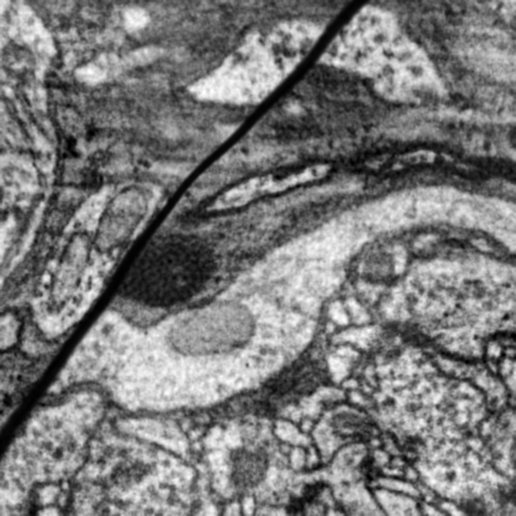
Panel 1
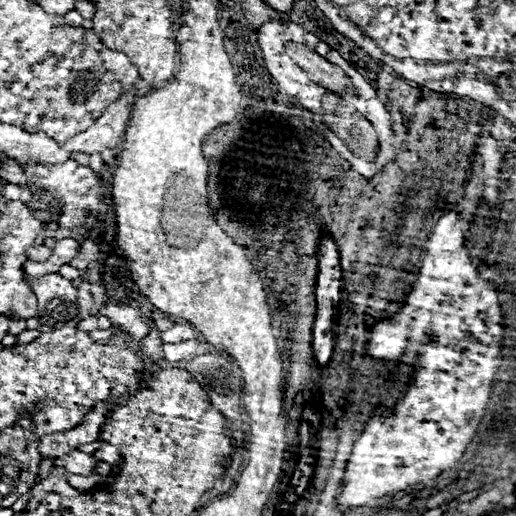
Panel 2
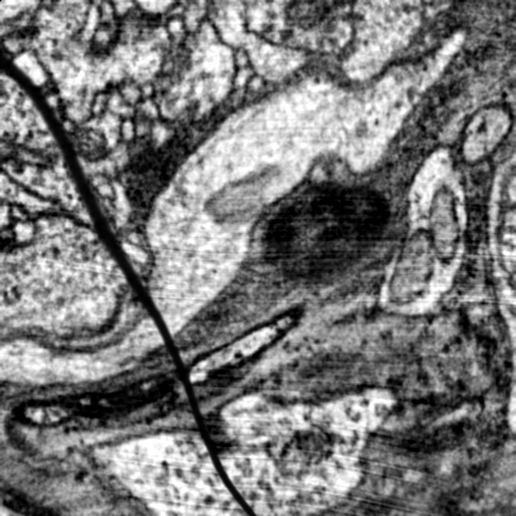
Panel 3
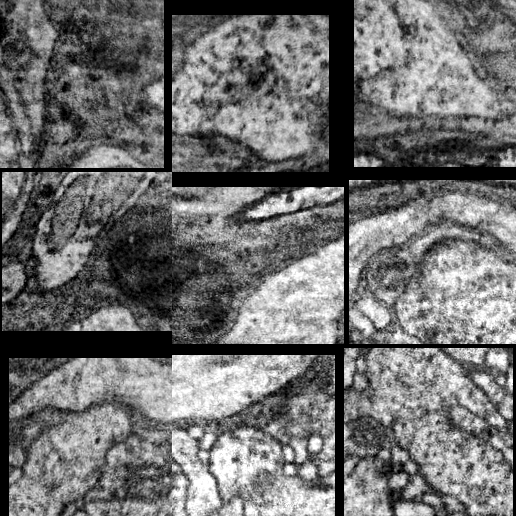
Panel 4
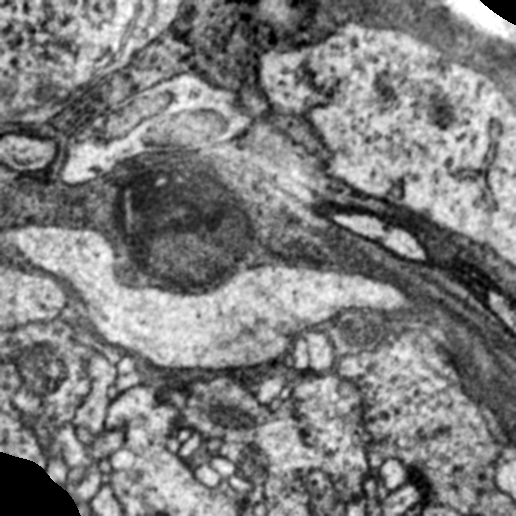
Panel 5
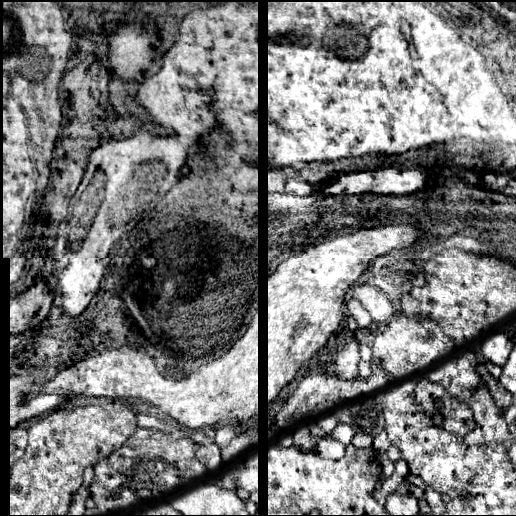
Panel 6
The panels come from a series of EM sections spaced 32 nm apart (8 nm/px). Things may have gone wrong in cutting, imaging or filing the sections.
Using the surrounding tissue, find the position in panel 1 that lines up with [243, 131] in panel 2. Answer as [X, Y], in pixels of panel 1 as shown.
[126, 298]

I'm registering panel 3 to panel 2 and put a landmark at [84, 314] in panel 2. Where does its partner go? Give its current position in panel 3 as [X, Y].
[99, 167]

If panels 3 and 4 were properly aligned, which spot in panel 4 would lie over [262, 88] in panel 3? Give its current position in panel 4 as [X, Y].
[188, 428]

